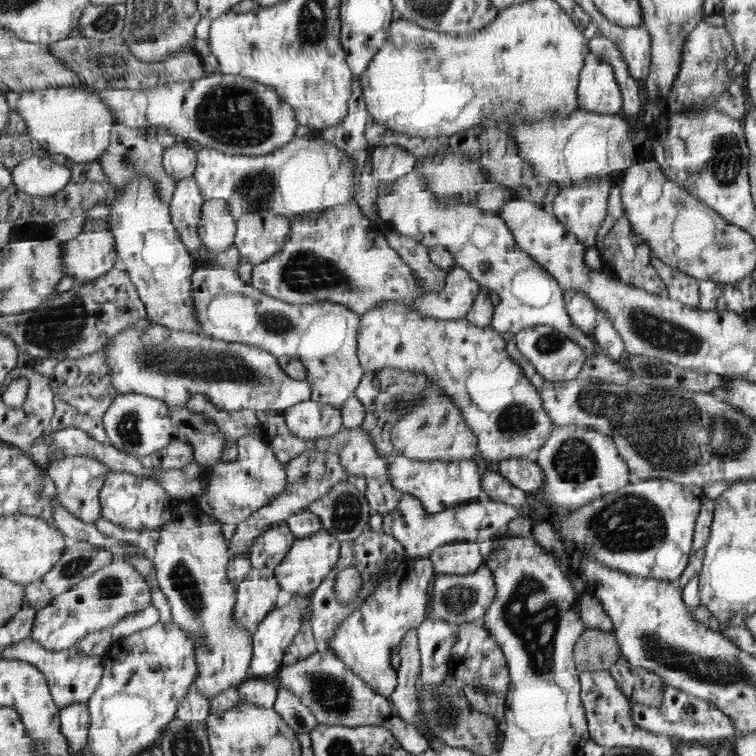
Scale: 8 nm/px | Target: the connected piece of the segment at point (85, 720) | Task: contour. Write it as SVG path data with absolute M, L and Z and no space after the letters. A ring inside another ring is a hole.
M88 703L73 704L60 710L61 730L73 751L81 754L88 746L91 729L91 714Z

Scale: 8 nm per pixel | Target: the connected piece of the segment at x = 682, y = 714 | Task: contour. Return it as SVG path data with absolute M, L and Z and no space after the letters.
M663 682L664 704L660 708L649 707L632 702L633 717L637 725L648 732L661 736L673 737L677 740L694 741L719 741L720 739L734 738L731 722L712 703L684 694Z

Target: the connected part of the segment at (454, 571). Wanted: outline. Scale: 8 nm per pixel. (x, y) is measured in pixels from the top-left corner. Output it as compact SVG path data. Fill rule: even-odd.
M451 542L443 545L430 556L437 574L465 575L475 573L485 564L477 542Z

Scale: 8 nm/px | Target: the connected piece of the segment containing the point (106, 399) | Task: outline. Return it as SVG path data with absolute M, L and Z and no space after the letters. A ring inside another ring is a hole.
M106 350L93 352L76 360L67 359L59 362L54 368L51 386L55 391L56 406L51 430L75 427L89 433L99 442L108 442L104 416L120 392L115 388L111 365L107 365L106 362Z

